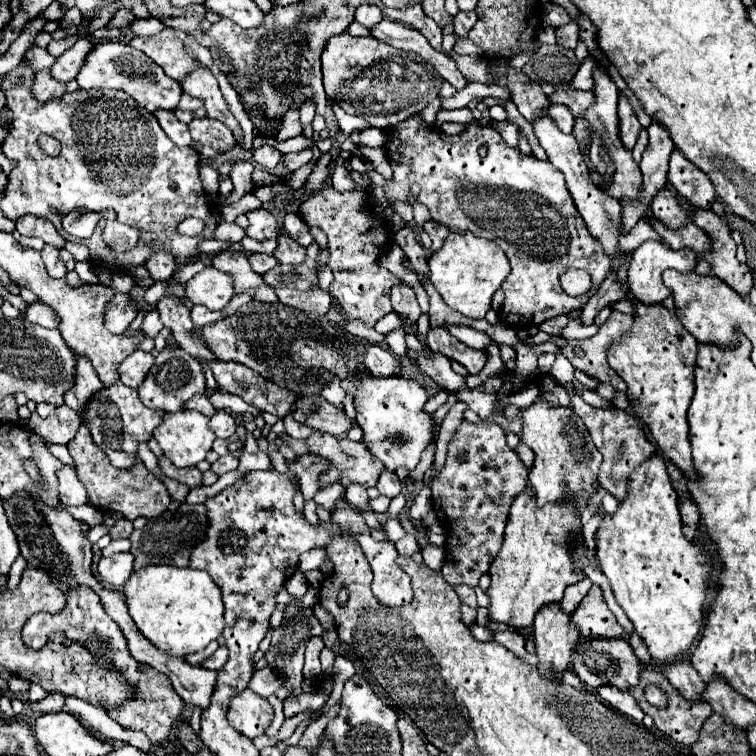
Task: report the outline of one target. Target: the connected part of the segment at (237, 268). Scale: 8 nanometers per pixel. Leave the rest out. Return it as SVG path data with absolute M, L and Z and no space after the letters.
M223 250L213 256L213 266L231 276L233 288L237 294L253 292L253 300L257 300L257 302L275 302L277 300L273 288L263 280L263 276L253 272L245 254L237 252L237 250Z

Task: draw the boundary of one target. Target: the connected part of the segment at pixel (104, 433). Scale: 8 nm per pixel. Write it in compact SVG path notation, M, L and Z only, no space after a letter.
M115 382L109 388L99 390L87 410L81 414L81 420L91 430L91 436L95 444L109 456L111 464L115 468L133 468L137 460L137 446L147 442L153 436L153 430L161 424L161 410L147 408L141 400L135 388L129 388L121 382Z

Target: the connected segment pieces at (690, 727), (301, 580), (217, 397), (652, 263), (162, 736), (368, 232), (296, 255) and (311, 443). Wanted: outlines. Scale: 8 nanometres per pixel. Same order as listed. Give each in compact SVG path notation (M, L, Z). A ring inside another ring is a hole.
M643 668L643 670L641 670L641 682L639 682L639 686L637 686L637 688L633 688L633 690L629 690L629 692L631 692L631 696L639 702L641 710L643 710L645 714L653 716L655 726L661 730L663 734L667 734L669 738L673 738L675 742L685 744L685 746L693 746L693 744L697 742L697 738L699 738L699 730L701 730L701 726L703 726L705 718L713 712L713 710L709 708L709 704L707 704L707 702L697 702L697 704L687 702L687 700L677 692L677 688L673 688L673 686L669 684L669 680L667 680L661 672L655 672L655 670L649 670L649 668ZM649 684L659 686L665 694L669 694L669 696L671 696L671 698L667 698L669 702L666 708L655 708L655 706L651 706L651 704L645 700L645 688L647 688Z
M295 572L287 582L285 582L285 588L287 588L287 592L291 592L293 596L297 596L297 598L301 598L305 592L307 592L307 588L309 588L309 584L307 584L307 578L305 578L305 572Z
M217 390L209 400L211 400L211 404L215 404L217 408L229 408L229 410L233 410L233 412L237 412L237 414L251 412L253 416L261 416L261 412L255 410L253 406L245 406L241 398L233 396L233 394L227 394L227 392L221 392L221 390Z
M647 240L645 244L641 244L631 256L633 256L633 260L629 266L629 290L641 304L661 304L671 294L661 280L663 270L675 268L679 272L693 272L695 264L697 264L697 256L693 254L693 250L689 250L689 248L671 250L665 244L655 242L655 240Z
M85 586L71 588L67 594L67 606L63 608L61 614L51 616L51 614L41 612L41 614L31 616L21 630L21 638L23 638L25 646L39 650L41 646L47 644L47 636L51 632L59 632L73 642L81 642L81 646L89 648L89 652L93 652L93 656L97 656L101 660L109 660L111 670L117 672L117 676L125 678L125 682L133 688L133 698L125 700L117 708L105 708L107 714L115 722L119 722L127 730L145 732L155 746L167 746L171 742L169 736L181 724L185 702L181 700L181 696L177 696L169 678L165 678L157 670L149 668L149 664L141 664L141 662L133 660L121 628L117 628L117 624L107 616L99 596L91 588L85 588Z
M349 170L349 174L355 182L353 190L337 192L331 184L327 184L325 188L311 192L301 202L299 212L309 226L317 226L329 236L329 268L335 274L329 294L339 302L343 314L349 320L359 318L363 324L373 326L379 318L391 312L389 290L399 282L399 278L379 262L379 258L391 246L391 226L369 206L369 192L373 184L369 174L357 170Z
M283 232L279 234L279 246L273 254L277 258L279 264L291 264L291 266L297 266L297 264L303 264L305 262L305 248L299 246L295 240L289 240Z
M313 432L307 440L307 446L311 450L311 454L323 458L327 464L327 472L323 472L319 476L319 488L327 488L331 484L341 484L343 488L347 488L349 484L361 484L365 488L373 488L377 486L377 480L379 480L379 474L385 470L385 466L381 464L381 460L377 460L363 442L353 442L349 438L343 438L339 440L337 436L333 434L321 434L321 432Z

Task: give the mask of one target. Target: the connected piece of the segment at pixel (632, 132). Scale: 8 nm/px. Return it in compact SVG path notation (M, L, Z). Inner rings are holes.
M619 94L619 138L625 144L625 148L633 148L637 142L637 136L641 132L641 124L629 104L629 100Z

